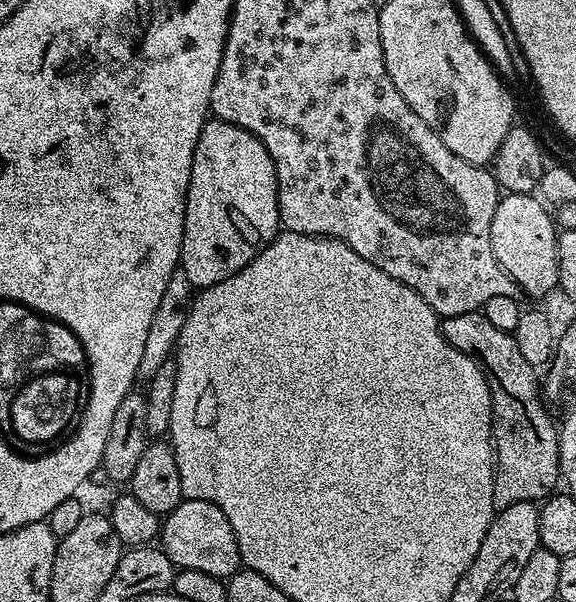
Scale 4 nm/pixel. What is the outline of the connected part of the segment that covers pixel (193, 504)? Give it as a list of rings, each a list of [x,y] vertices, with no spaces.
[[[184,499],[181,505],[163,518],[160,546],[181,570],[197,569],[221,579],[230,578],[240,569],[239,546],[235,534],[219,506],[199,499]]]

